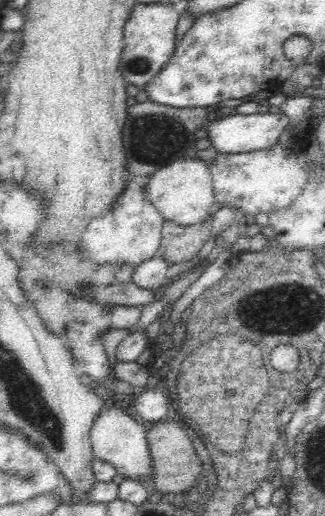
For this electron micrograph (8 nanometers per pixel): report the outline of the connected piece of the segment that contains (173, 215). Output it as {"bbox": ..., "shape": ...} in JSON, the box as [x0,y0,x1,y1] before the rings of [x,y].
{"bbox":[146,156,215,227],"shape":[[[201,156],[196,159],[180,159],[165,165],[149,177],[146,198],[160,211],[162,218],[184,227],[196,225],[209,217],[210,208],[215,203],[212,178],[207,161]]]}

